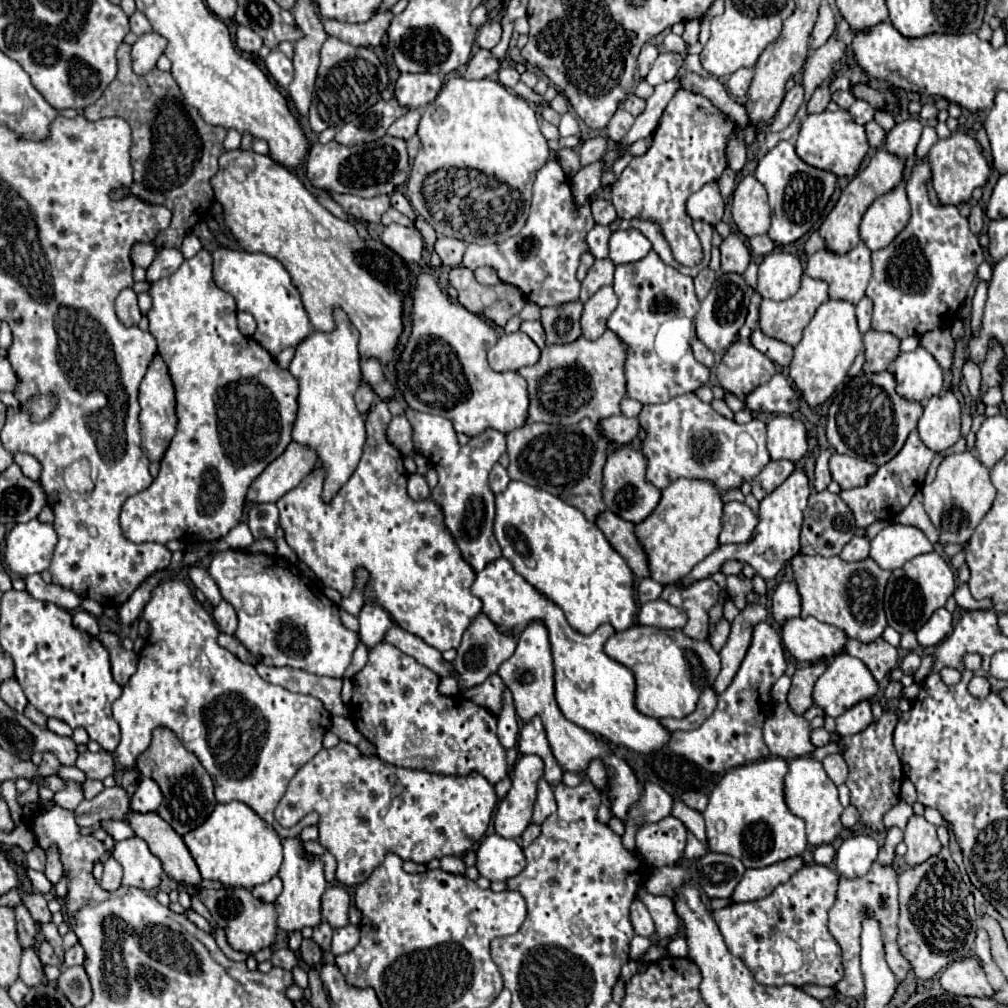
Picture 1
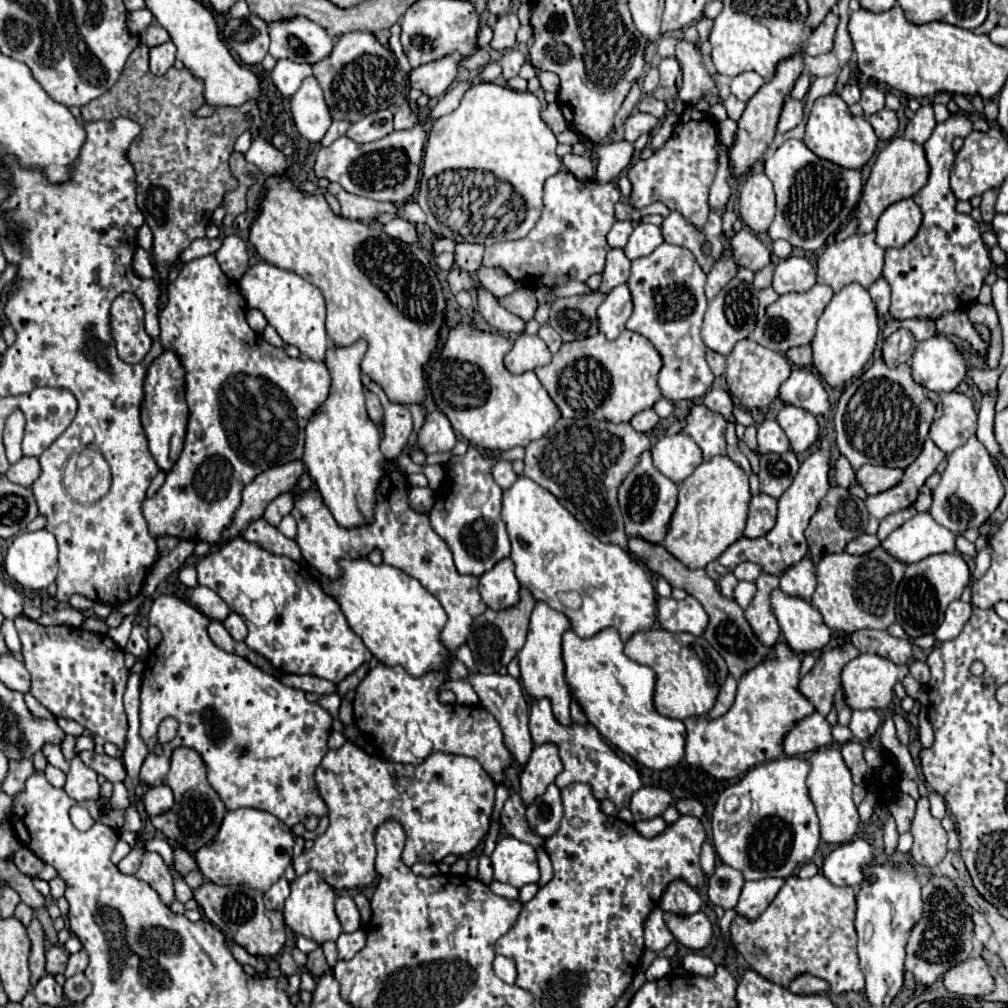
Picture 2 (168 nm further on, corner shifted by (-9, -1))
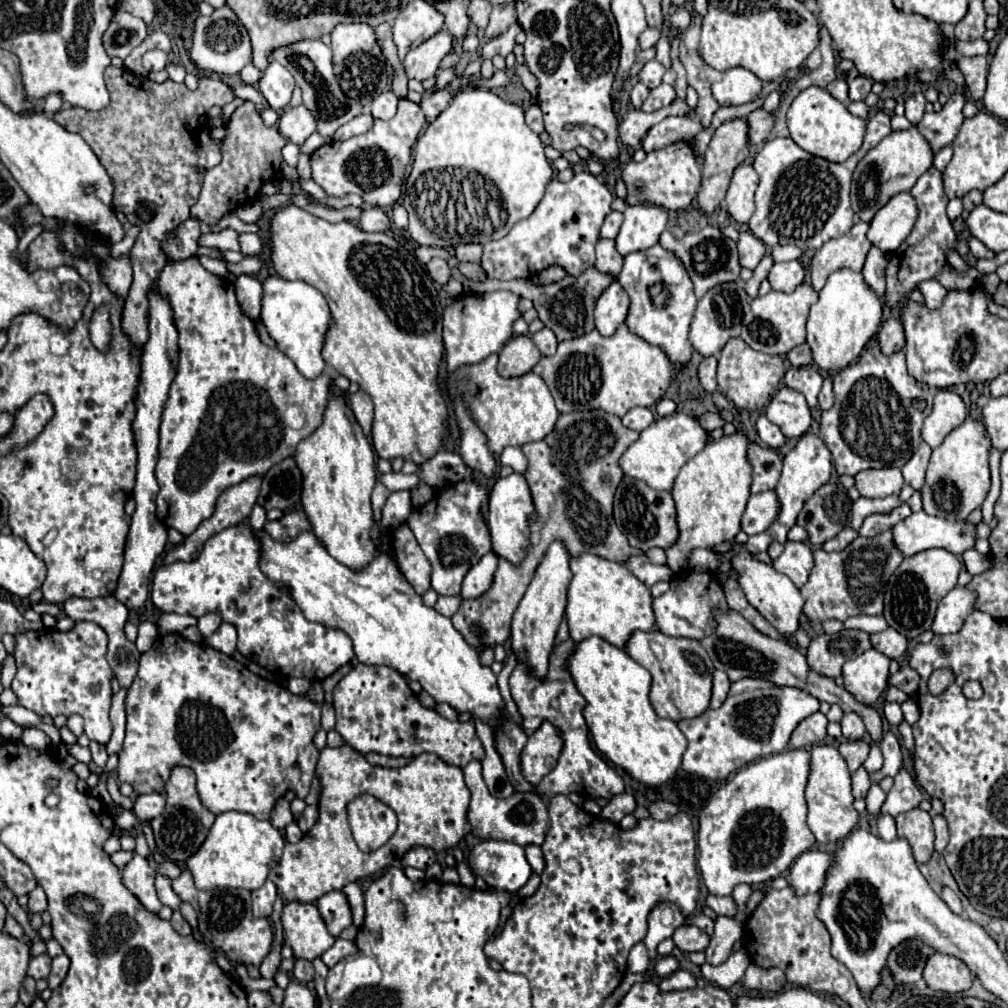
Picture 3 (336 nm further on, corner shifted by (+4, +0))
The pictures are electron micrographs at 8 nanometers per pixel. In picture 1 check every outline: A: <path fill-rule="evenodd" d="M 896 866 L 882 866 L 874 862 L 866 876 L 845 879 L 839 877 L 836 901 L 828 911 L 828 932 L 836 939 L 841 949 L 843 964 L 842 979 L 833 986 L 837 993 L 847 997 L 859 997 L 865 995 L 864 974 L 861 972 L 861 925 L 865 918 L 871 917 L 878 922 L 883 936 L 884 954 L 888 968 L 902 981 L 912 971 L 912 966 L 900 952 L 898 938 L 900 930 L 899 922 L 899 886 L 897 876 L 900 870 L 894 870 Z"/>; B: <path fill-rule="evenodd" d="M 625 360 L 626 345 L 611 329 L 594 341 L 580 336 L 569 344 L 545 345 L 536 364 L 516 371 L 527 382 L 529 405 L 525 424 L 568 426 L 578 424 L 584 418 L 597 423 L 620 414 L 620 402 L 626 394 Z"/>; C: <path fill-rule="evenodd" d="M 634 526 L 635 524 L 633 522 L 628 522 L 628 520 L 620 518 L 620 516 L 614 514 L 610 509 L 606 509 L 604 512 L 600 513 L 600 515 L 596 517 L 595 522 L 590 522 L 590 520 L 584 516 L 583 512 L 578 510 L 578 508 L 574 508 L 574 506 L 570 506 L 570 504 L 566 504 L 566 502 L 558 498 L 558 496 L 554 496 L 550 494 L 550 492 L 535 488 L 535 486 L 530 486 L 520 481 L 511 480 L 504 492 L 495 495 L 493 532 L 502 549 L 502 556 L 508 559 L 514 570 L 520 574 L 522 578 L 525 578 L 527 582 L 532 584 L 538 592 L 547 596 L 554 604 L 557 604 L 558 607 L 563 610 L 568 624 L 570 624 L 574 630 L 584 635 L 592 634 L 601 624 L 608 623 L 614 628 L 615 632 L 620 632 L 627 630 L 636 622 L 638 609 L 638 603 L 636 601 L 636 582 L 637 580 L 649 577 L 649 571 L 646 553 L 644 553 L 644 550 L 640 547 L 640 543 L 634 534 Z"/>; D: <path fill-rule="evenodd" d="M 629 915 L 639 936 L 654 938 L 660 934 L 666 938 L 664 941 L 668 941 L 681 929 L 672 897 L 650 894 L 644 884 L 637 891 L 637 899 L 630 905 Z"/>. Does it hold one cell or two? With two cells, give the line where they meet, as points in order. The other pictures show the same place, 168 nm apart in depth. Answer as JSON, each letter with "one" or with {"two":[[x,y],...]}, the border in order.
{"A":"one","B":"one","C":{"two":[[595,522],[595,525],[611,547],[626,562],[636,580]]},"D":{"two":[[637,898],[651,917],[656,935]]}}

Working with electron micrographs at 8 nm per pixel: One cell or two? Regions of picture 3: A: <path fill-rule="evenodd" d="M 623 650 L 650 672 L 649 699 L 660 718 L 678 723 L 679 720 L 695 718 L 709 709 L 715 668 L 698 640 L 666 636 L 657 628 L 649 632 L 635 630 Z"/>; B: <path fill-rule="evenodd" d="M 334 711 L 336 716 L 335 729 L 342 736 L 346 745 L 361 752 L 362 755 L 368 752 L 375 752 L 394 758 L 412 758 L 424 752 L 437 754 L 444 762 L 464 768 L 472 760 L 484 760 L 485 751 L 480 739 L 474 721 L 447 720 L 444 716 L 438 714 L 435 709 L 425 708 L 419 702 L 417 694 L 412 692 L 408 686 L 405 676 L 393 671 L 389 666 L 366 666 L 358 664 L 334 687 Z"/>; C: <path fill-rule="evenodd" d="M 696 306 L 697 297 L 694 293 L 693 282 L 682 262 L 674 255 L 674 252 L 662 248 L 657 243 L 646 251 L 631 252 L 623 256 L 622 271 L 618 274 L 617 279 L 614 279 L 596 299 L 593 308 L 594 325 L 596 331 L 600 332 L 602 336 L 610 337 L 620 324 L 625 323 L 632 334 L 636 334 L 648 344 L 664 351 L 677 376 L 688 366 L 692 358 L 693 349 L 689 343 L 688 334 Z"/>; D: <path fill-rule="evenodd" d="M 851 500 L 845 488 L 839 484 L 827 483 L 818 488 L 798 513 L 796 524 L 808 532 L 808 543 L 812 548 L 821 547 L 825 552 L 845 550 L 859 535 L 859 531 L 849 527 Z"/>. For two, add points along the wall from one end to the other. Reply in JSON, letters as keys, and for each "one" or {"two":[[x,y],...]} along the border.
{"A":"one","B":"one","C":{"two":[[617,279],[619,285],[628,296],[625,322]]},"D":{"two":[[847,526],[833,536],[821,547]]}}

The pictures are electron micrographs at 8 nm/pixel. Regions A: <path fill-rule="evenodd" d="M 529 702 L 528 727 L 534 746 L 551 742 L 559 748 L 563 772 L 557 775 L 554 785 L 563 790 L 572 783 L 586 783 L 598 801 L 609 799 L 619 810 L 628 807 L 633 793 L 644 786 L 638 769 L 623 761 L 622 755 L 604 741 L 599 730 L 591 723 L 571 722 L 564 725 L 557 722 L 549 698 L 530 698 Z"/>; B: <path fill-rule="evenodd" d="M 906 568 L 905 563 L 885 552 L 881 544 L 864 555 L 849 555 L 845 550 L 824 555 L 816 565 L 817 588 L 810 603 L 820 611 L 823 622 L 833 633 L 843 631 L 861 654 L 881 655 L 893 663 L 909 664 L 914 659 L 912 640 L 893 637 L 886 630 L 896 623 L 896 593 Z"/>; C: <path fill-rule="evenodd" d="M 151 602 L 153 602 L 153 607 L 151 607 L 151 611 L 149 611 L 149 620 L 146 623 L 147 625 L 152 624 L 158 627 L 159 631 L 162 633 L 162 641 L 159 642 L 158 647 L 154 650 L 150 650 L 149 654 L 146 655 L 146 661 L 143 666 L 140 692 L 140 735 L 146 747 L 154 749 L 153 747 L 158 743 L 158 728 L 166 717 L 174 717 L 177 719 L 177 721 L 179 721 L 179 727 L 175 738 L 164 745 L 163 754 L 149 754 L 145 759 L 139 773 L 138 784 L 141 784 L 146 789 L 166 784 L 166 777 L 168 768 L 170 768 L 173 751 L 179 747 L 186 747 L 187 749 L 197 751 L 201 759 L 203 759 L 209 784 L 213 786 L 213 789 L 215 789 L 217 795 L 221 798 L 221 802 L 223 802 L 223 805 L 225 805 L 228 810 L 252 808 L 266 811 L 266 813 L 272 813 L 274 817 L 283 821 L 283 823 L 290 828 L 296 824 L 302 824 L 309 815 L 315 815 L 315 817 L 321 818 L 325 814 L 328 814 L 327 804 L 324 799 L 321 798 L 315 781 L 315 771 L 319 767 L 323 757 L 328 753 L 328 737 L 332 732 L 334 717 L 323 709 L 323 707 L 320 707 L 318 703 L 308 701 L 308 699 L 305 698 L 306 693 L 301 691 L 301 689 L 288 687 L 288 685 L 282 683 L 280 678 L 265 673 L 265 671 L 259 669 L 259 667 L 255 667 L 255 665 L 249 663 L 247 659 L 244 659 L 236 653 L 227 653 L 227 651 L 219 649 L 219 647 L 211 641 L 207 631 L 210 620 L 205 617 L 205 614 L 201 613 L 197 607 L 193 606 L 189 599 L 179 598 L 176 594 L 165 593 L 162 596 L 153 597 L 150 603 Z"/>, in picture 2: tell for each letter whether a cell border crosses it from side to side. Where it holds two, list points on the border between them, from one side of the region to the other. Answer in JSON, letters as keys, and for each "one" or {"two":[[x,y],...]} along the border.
{"A":"one","B":{"two":[[885,630],[858,628],[848,636]]},"C":"one"}

